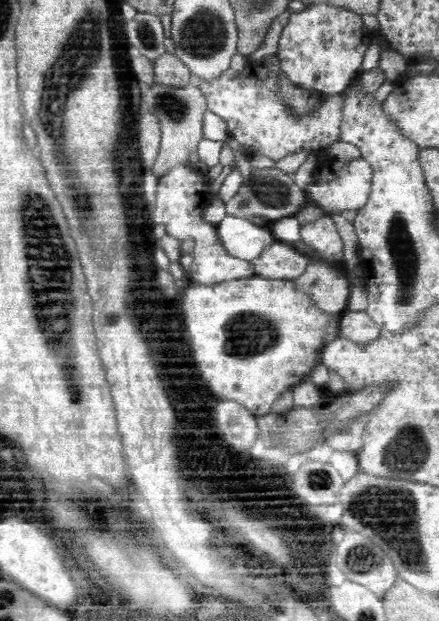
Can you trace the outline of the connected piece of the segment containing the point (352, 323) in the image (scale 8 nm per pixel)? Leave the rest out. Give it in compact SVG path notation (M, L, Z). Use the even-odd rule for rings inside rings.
M346 309L339 316L338 335L350 341L367 344L383 332L365 311Z

